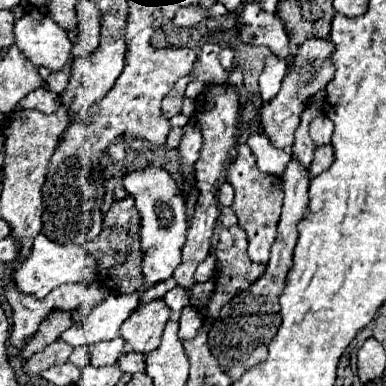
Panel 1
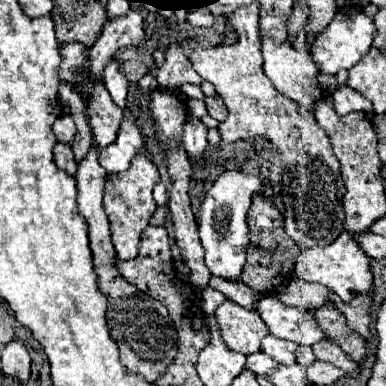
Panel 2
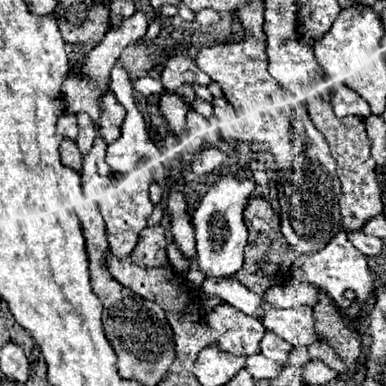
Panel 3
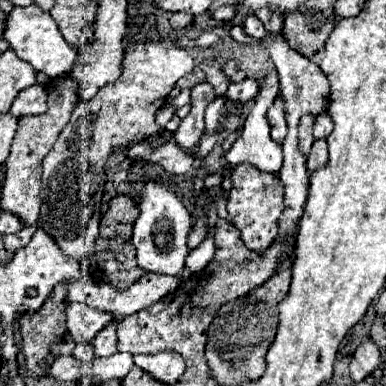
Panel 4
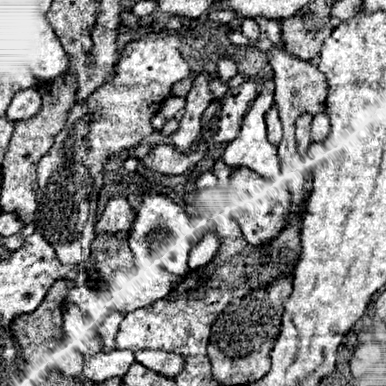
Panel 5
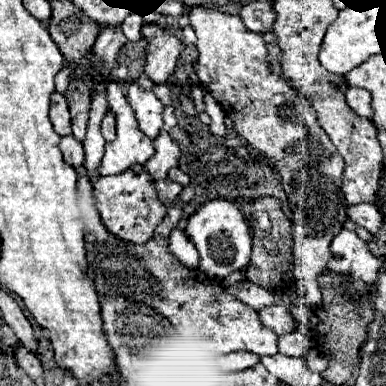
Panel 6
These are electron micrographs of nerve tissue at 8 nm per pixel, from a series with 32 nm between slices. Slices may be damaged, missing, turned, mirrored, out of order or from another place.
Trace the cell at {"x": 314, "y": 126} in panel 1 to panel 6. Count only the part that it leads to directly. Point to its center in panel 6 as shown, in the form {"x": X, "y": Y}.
{"x": 59, "y": 111}

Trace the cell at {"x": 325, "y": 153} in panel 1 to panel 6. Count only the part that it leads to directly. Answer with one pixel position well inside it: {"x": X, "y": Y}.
{"x": 72, "y": 152}

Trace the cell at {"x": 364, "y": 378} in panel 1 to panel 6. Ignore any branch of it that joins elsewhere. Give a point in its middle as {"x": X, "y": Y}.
{"x": 31, "y": 366}

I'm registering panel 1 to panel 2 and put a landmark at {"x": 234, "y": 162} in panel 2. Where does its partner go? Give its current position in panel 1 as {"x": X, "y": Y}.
{"x": 151, "y": 162}

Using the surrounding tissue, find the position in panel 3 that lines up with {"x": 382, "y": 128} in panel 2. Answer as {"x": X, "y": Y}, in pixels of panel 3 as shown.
{"x": 377, "y": 130}

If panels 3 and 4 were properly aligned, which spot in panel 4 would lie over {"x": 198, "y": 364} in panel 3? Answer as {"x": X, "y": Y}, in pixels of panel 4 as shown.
{"x": 182, "y": 362}

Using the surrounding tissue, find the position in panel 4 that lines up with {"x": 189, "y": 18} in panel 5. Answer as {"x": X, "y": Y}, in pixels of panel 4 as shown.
{"x": 193, "y": 15}

